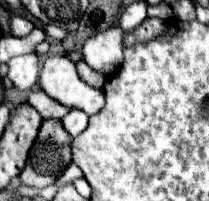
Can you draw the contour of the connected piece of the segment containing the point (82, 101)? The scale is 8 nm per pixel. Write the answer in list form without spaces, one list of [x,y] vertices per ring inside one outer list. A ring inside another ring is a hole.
[[[64,54],[48,56],[44,60],[38,84],[56,102],[68,108],[80,108],[88,116],[96,114],[105,104],[103,90],[96,90],[82,82],[74,62]]]

